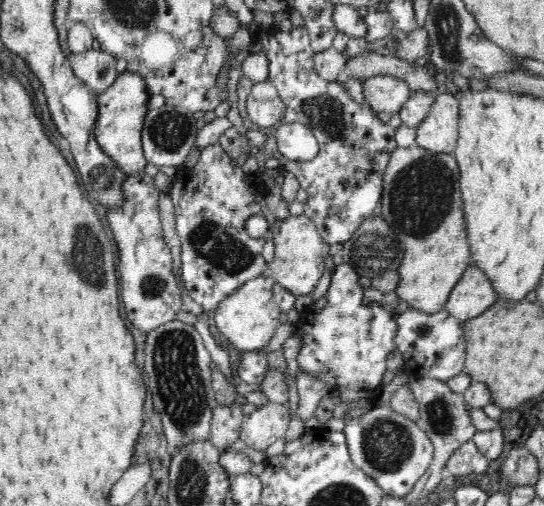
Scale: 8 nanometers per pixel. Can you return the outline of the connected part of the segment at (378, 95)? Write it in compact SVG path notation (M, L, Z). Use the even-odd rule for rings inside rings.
M374 75L365 80L362 93L374 113L388 117L399 112L411 92L406 81L389 75Z

